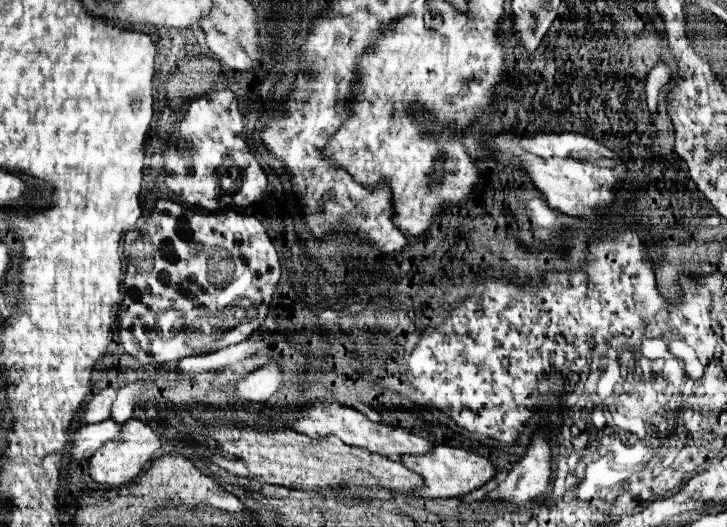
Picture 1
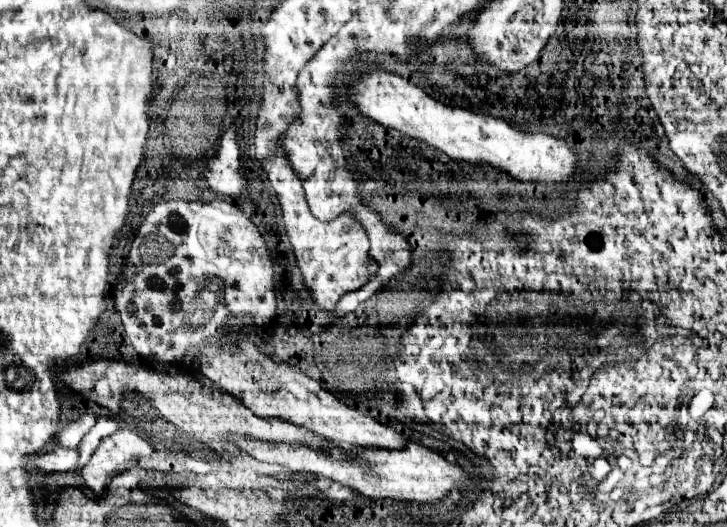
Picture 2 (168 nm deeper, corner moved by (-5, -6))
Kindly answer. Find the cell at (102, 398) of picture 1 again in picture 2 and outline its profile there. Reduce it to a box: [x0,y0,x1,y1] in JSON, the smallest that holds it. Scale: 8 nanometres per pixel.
[58,414,96,446]

